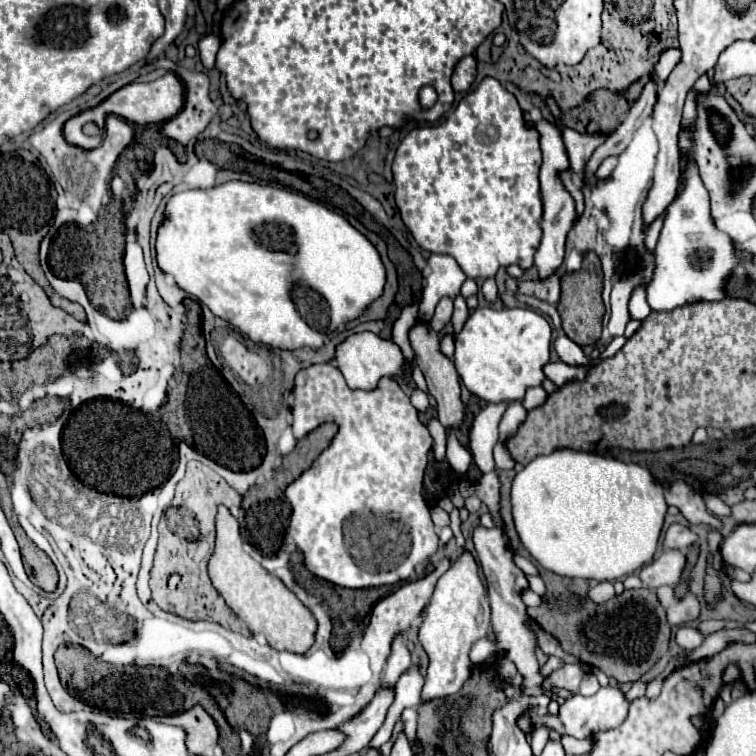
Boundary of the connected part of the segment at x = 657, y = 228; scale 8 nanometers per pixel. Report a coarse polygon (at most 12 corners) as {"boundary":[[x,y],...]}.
{"boundary":[[664,214],[649,226],[645,238],[647,250],[656,248]]}

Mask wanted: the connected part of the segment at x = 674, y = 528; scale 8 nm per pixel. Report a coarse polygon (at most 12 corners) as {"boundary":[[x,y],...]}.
{"boundary":[[671,524],[663,546],[685,552],[697,542],[687,526]]}

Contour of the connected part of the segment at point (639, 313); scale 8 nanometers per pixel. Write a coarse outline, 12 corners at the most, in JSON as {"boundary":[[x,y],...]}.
{"boundary":[[640,286],[631,295],[631,319],[643,320],[651,313],[646,291]]}

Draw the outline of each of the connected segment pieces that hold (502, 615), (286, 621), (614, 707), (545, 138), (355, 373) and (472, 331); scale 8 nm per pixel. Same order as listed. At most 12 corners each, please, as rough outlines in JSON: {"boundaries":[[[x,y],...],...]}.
{"boundaries":[[[503,530],[473,532],[487,578],[497,652],[525,676],[525,694],[543,694],[537,640],[525,626],[519,590]],[[217,508],[207,572],[225,604],[275,650],[307,652],[311,612],[243,550]],[[617,686],[565,700],[559,714],[539,712],[533,732],[591,738],[617,728],[629,704]],[[535,122],[543,152],[543,240],[539,276],[553,274],[575,222],[575,200],[563,184],[569,158],[561,130]],[[373,332],[347,336],[335,362],[351,390],[411,374],[403,350]],[[475,308],[453,362],[487,402],[543,382],[551,326],[531,308]]]}

